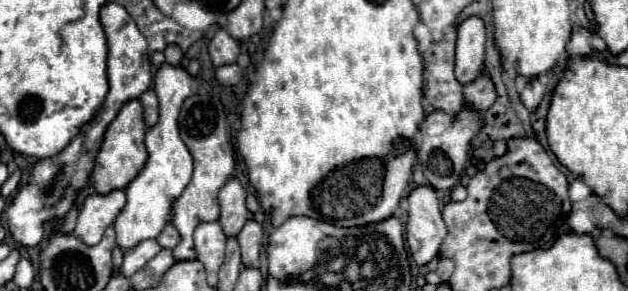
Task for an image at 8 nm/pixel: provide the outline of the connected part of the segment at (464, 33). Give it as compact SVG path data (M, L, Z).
M469 16L457 26L455 76L461 84L475 80L483 70L485 58L485 24L479 16Z

